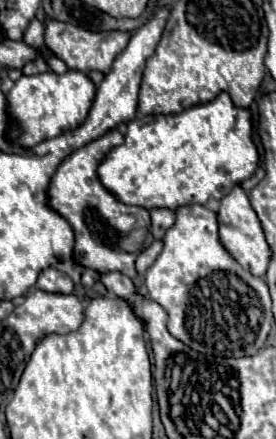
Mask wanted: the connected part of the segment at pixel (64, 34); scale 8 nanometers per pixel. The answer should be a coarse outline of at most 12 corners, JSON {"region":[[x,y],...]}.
{"region":[[47,21],[45,45],[69,69],[109,70],[127,31]]}

